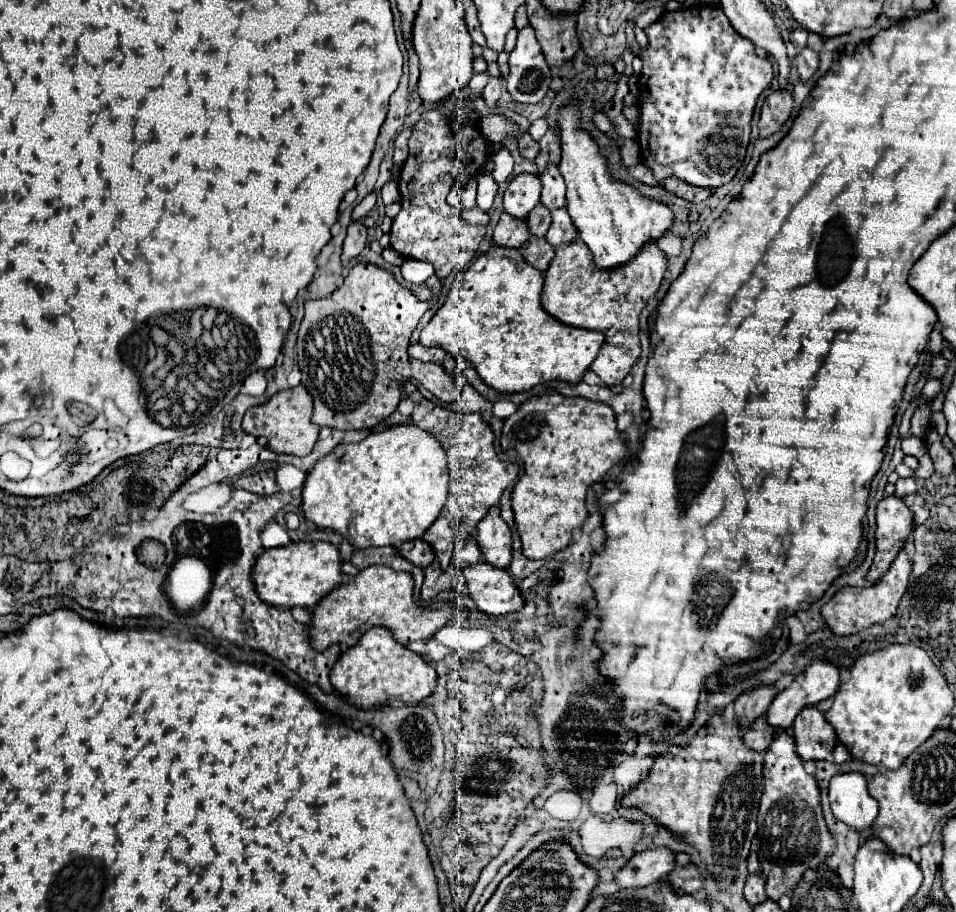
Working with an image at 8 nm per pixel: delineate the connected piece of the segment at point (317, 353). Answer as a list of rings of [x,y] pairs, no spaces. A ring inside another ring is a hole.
[[[355,264],[349,270],[341,288],[337,288],[333,294],[325,298],[305,302],[305,318],[301,322],[297,338],[297,364],[303,372],[301,384],[309,390],[309,394],[315,400],[315,424],[337,430],[373,428],[397,410],[399,386],[409,378],[425,382],[425,388],[441,402],[459,400],[459,388],[441,364],[423,364],[407,354],[411,332],[415,330],[417,322],[427,312],[427,308],[429,304],[417,300],[417,296],[409,288],[401,286],[389,270],[383,270],[375,264]]]

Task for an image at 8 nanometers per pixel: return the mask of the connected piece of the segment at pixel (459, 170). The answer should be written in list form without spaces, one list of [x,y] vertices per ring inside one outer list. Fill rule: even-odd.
[[[469,110],[467,122],[451,126],[453,132],[439,132],[439,140],[419,140],[421,130],[413,130],[409,138],[409,156],[401,168],[401,212],[393,220],[391,246],[405,258],[433,264],[437,278],[447,278],[455,268],[464,269],[478,251],[486,232],[486,227],[470,226],[458,219],[458,209],[450,209],[447,203],[451,188],[459,180],[471,180],[491,158],[491,142],[477,130],[477,124],[479,114]]]

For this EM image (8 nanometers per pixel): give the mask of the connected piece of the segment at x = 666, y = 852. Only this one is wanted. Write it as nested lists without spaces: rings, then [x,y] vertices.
[[[653,848],[635,854],[615,876],[621,888],[649,886],[657,880],[665,880],[675,868],[675,852],[669,848]]]

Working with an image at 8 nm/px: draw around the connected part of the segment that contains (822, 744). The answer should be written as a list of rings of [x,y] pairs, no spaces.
[[[817,706],[803,708],[793,724],[797,754],[803,760],[821,760],[835,748],[835,730]]]

